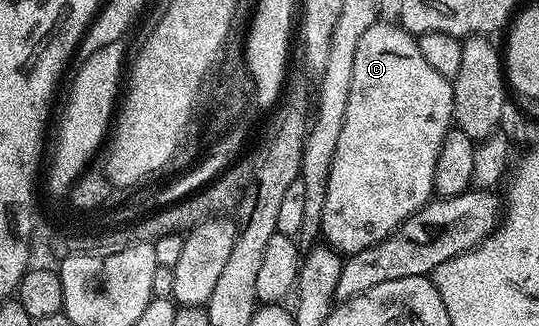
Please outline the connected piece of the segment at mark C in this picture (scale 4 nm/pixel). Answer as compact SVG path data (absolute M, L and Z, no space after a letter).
M380 19L373 27L369 27L369 31L361 35L361 44L357 46L357 55L353 59L353 87L349 87L349 107L345 107L345 123L341 126L341 136L337 138L337 151L333 151L333 167L329 167L329 187L325 187L325 211L321 233L326 244L343 255L365 251L365 247L373 247L391 236L405 219L412 217L421 206L432 200L437 155L441 151L441 143L445 135L452 128L454 116L451 81L437 75L437 71L429 67L429 63L421 55L418 40L404 31L402 25L398 23L390 25L386 19Z

